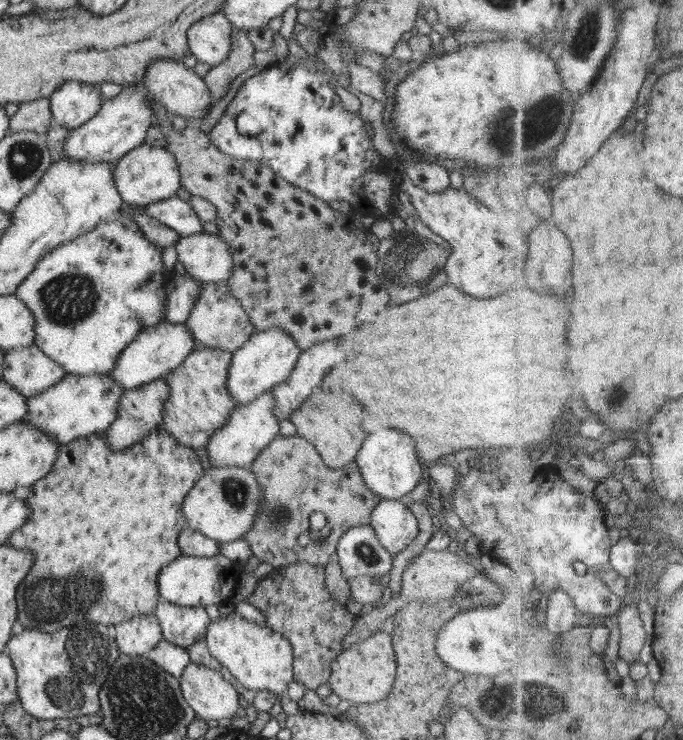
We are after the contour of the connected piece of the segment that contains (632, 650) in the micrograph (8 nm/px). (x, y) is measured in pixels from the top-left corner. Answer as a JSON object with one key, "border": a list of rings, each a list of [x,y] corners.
{"border":[[[627,603],[618,615],[621,628],[620,657],[627,662],[636,662],[642,658],[642,652],[648,644],[648,628],[642,618],[642,610],[636,603]]]}

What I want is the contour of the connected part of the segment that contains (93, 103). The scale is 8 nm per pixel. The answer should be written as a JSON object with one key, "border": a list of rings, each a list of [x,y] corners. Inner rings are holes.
{"border":[[[77,80],[64,82],[49,100],[52,124],[68,130],[88,122],[102,106],[100,87]]]}

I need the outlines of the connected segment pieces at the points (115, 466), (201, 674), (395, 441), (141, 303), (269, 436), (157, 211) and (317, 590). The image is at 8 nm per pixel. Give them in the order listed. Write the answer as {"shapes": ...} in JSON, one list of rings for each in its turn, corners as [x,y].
{"shapes":[[[[156,426],[146,438],[142,438],[139,444],[134,444],[126,450],[110,450],[106,442],[106,431],[96,432],[91,436],[78,438],[68,444],[63,444],[58,449],[58,457],[45,478],[40,478],[31,486],[30,494],[26,498],[29,509],[28,519],[25,524],[13,532],[9,539],[12,549],[30,550],[34,554],[34,564],[24,580],[18,585],[16,603],[18,610],[18,622],[16,630],[40,630],[42,632],[53,632],[59,627],[70,627],[76,622],[98,622],[102,625],[117,625],[134,616],[142,614],[153,614],[157,605],[162,602],[158,592],[158,573],[162,567],[182,555],[177,544],[179,533],[186,527],[186,518],[182,515],[182,506],[188,492],[196,485],[196,482],[204,475],[204,468],[200,464],[200,456],[194,452],[192,447],[187,447],[176,442],[164,426]]],[[[190,662],[178,679],[185,701],[195,710],[195,714],[204,720],[222,720],[222,718],[236,717],[238,706],[240,706],[239,693],[230,682],[222,677],[216,666],[207,667]]],[[[380,430],[376,434],[368,434],[355,458],[365,486],[382,500],[402,500],[412,493],[424,475],[424,465],[416,449],[416,442],[410,434],[398,430]]],[[[123,211],[114,217],[101,222],[94,230],[90,230],[88,234],[82,234],[74,240],[68,240],[58,248],[54,248],[50,254],[41,256],[36,262],[32,274],[30,274],[18,288],[14,294],[30,309],[34,316],[34,337],[35,344],[48,358],[52,358],[54,362],[58,362],[66,375],[76,374],[76,376],[88,376],[88,374],[105,374],[114,369],[116,359],[119,359],[120,353],[138,336],[138,333],[146,327],[158,324],[162,320],[166,320],[166,284],[173,273],[169,273],[164,267],[162,260],[162,249],[151,243],[141,231],[141,228]]],[[[262,392],[256,400],[234,408],[229,419],[214,431],[205,446],[210,468],[249,467],[264,447],[279,434],[279,421],[274,416],[274,392]]],[[[178,196],[145,205],[144,214],[172,227],[181,237],[204,232],[202,220],[196,216],[189,201]]],[[[304,562],[298,572],[288,572],[288,565],[275,567],[260,579],[247,602],[256,607],[268,626],[284,635],[293,648],[293,680],[315,690],[327,682],[332,661],[342,652],[340,642],[350,633],[360,615],[351,614],[326,586],[325,567]]]]}

